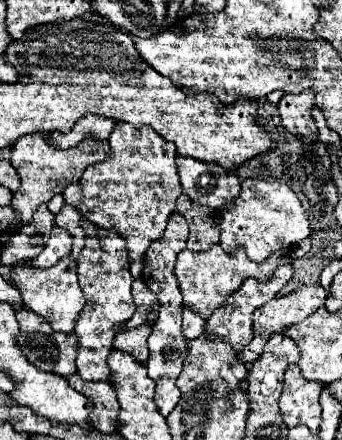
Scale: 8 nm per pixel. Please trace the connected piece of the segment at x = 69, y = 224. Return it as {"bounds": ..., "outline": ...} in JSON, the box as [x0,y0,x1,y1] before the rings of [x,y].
{"bounds":[56,204,84,258],"outline":[[[64,204],[64,208],[56,214],[56,224],[60,226],[60,228],[64,228],[68,234],[72,234],[72,238],[74,238],[74,244],[72,244],[72,254],[74,254],[74,258],[78,258],[78,254],[80,254],[80,250],[82,250],[82,246],[84,246],[84,234],[82,234],[82,228],[78,228],[78,222],[82,220],[82,216],[78,214],[78,210],[74,208],[74,206],[70,206],[70,204]]]}

